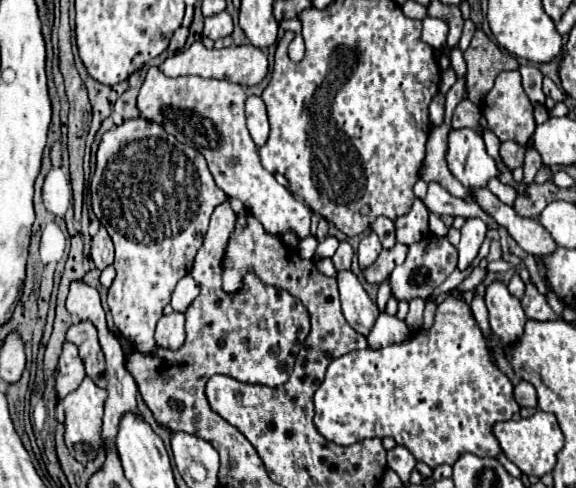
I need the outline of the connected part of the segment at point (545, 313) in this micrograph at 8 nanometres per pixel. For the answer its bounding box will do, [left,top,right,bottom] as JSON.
[522,283,558,321]

